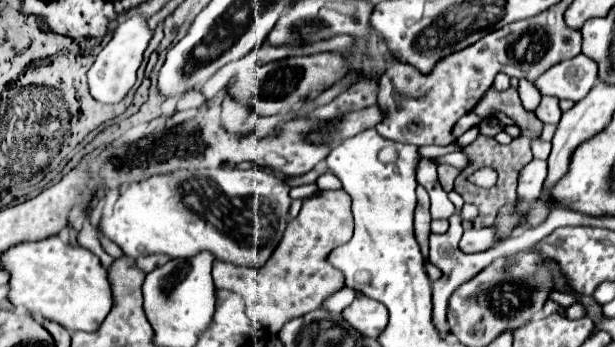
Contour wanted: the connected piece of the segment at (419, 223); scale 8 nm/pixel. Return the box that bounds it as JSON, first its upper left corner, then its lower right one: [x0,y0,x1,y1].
[414,185,430,258]

